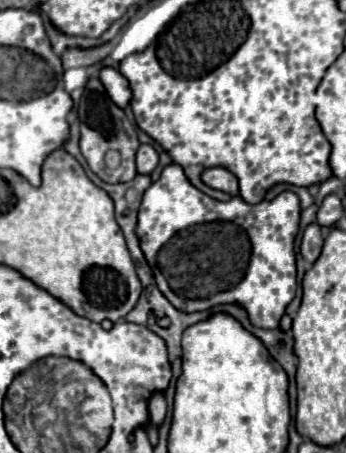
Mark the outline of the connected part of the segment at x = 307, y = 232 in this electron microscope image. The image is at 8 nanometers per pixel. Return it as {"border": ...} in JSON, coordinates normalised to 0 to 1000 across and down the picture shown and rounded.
{"border":[[[919,492],[890,497],[890,501],[879,506],[879,514],[873,514],[873,536],[867,536],[867,558],[873,558],[873,567],[879,567],[890,581],[908,581],[908,576],[925,567],[931,541],[936,541],[936,528],[931,528],[931,514],[925,514],[925,497],[919,497]]]}

